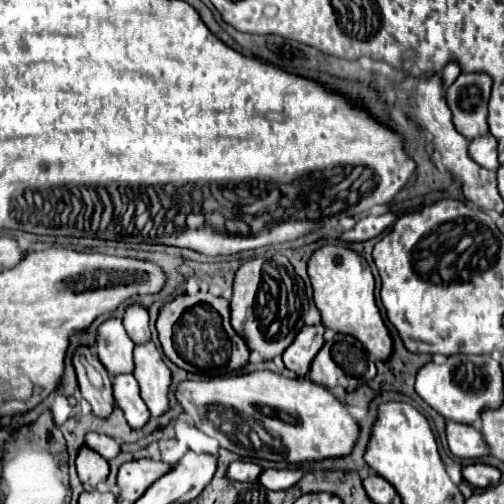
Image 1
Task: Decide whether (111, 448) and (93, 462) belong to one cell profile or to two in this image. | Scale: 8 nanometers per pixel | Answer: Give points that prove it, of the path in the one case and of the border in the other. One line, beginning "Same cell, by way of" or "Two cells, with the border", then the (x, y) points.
Two cells, with the border (85, 446), (88, 446), (91, 450), (97, 451), (100, 455), (102, 455), (104, 459), (107, 459), (109, 461)

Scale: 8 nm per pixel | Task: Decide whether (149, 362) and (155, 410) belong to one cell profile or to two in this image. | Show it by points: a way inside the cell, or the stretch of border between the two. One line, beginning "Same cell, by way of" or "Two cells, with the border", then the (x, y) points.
Same cell, by way of (156, 386)

